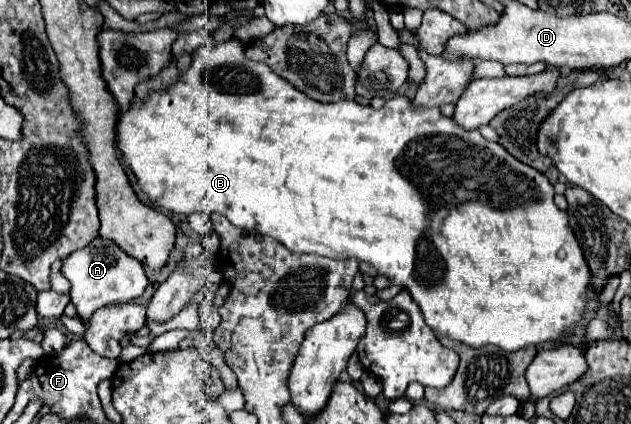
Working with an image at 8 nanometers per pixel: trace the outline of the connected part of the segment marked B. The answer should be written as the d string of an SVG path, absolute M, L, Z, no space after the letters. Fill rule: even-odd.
M229 39L225 43L215 43L213 47L203 45L201 49L195 49L191 65L165 91L153 91L145 99L133 97L129 109L119 111L117 115L117 147L137 177L141 191L157 207L185 215L221 213L233 225L269 235L295 253L317 253L331 259L355 257L359 261L367 261L375 265L381 275L391 277L395 285L407 287L413 301L419 305L425 323L437 335L457 339L471 347L497 345L505 351L519 351L521 347L535 345L539 349L539 345L559 339L583 319L591 271L569 227L567 213L559 211L553 203L555 191L549 179L537 169L517 161L499 143L483 139L479 131L461 129L451 117L443 117L439 107L415 109L403 95L389 99L379 111L357 101L319 103L283 81L269 69L269 65L249 61L245 57L245 45L237 39Z

